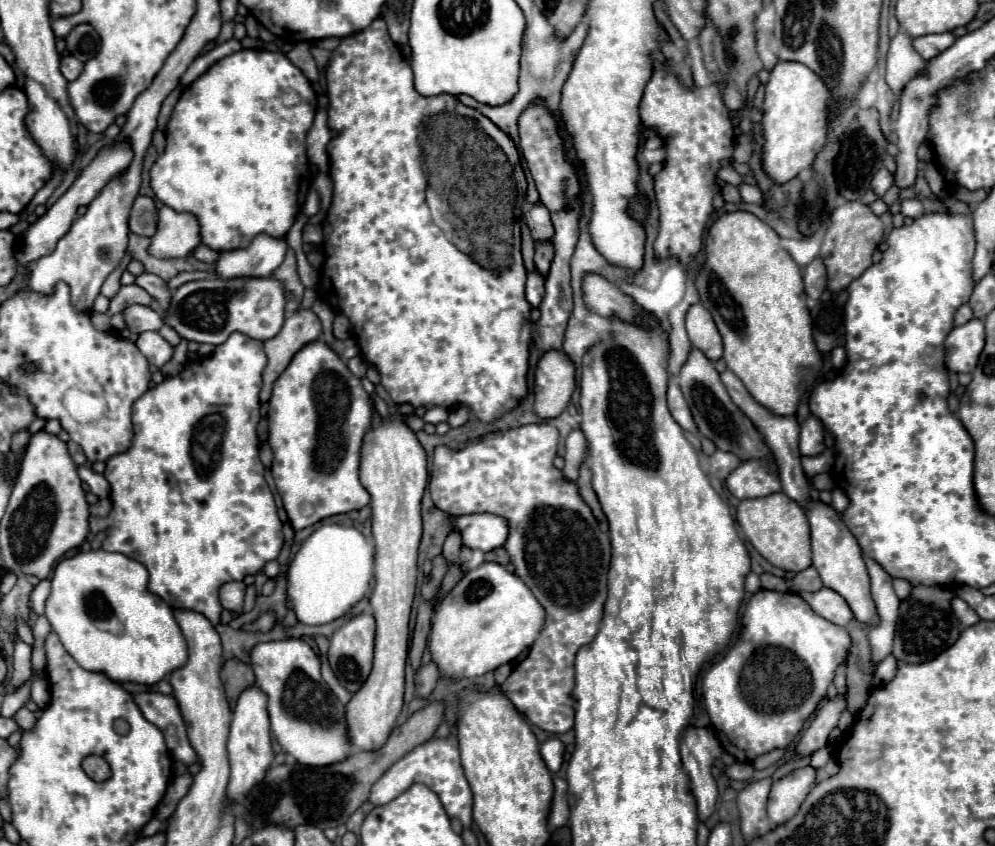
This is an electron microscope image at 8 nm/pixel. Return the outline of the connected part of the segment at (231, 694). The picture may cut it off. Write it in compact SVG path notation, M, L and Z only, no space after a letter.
M228 660L224 666L222 666L222 682L224 682L224 688L226 688L226 696L228 696L228 702L230 706L234 708L236 706L236 700L240 696L240 692L244 688L250 688L254 686L254 672L248 664L240 662L240 660Z

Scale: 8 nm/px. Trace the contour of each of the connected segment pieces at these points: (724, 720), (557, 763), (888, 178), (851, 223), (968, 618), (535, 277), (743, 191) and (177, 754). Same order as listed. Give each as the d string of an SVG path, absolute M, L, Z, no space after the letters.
M758 590L750 602L746 602L738 642L724 658L714 662L702 678L704 706L722 748L738 762L752 762L774 748L790 746L824 698L834 678L834 670L848 656L848 648L850 636L846 628L818 616L804 598L790 592Z
M548 738L542 746L540 746L540 754L548 766L550 772L558 772L558 768L562 766L562 754L564 754L564 744L558 738Z
M880 168L880 170L874 174L874 178L872 178L872 190L876 192L878 198L882 198L892 184L894 184L894 178L892 178L892 174L890 174L886 168Z
M846 202L834 210L830 228L822 240L822 250L820 250L820 256L828 272L830 292L840 292L848 288L852 280L862 276L862 272L872 266L872 252L878 248L882 234L884 234L884 226L880 218L866 204Z
M962 598L952 600L952 610L954 610L956 618L960 620L962 627L972 626L979 621L976 612Z
M534 270L528 274L528 282L526 282L526 300L532 306L538 306L544 298L544 278Z
M740 184L738 190L740 190L740 196L742 196L744 202L754 202L754 204L762 202L762 192L756 186L752 186L752 184Z
M142 692L136 694L134 700L140 706L142 714L166 734L166 746L174 760L184 766L194 764L198 756L190 746L190 740L186 736L186 724L180 716L174 696L164 696L160 692Z

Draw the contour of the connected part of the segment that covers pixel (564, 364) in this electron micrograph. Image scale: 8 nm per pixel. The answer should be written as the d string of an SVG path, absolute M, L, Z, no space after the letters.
M546 352L534 370L534 412L544 420L556 418L568 406L574 388L574 364L568 356Z

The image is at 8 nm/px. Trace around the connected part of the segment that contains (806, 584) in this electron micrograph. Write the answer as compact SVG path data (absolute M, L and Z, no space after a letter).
M808 566L806 570L798 572L796 578L790 582L792 590L802 590L802 592L816 592L822 586L824 584L822 584L822 580L820 580L820 576L818 576L818 572L816 572L814 566Z

